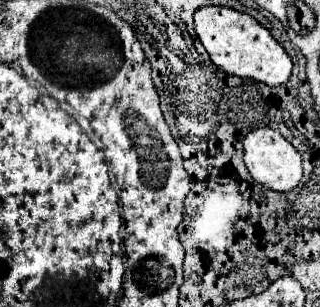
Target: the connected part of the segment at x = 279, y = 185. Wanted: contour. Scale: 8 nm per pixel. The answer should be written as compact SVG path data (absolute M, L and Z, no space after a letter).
M264 127L264 129L254 129L244 137L244 163L248 167L248 173L254 177L256 183L284 193L294 189L300 179L302 179L302 159L300 153L282 137L280 131Z

